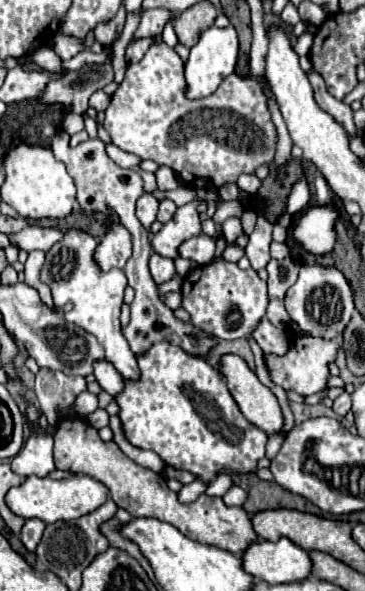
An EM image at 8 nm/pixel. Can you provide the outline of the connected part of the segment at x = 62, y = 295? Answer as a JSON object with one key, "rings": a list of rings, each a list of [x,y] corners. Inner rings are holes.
{"rings":[[[67,230],[63,234],[63,240],[59,240],[47,252],[45,264],[41,268],[41,282],[51,288],[57,308],[63,308],[67,302],[73,304],[71,312],[63,314],[65,320],[93,334],[105,350],[105,360],[111,362],[125,380],[137,380],[137,376],[141,376],[141,370],[137,368],[137,358],[131,352],[119,328],[119,314],[123,306],[123,294],[127,288],[127,276],[119,268],[113,268],[109,272],[103,272],[99,268],[99,264],[93,260],[97,244],[99,240],[83,230]]]}

